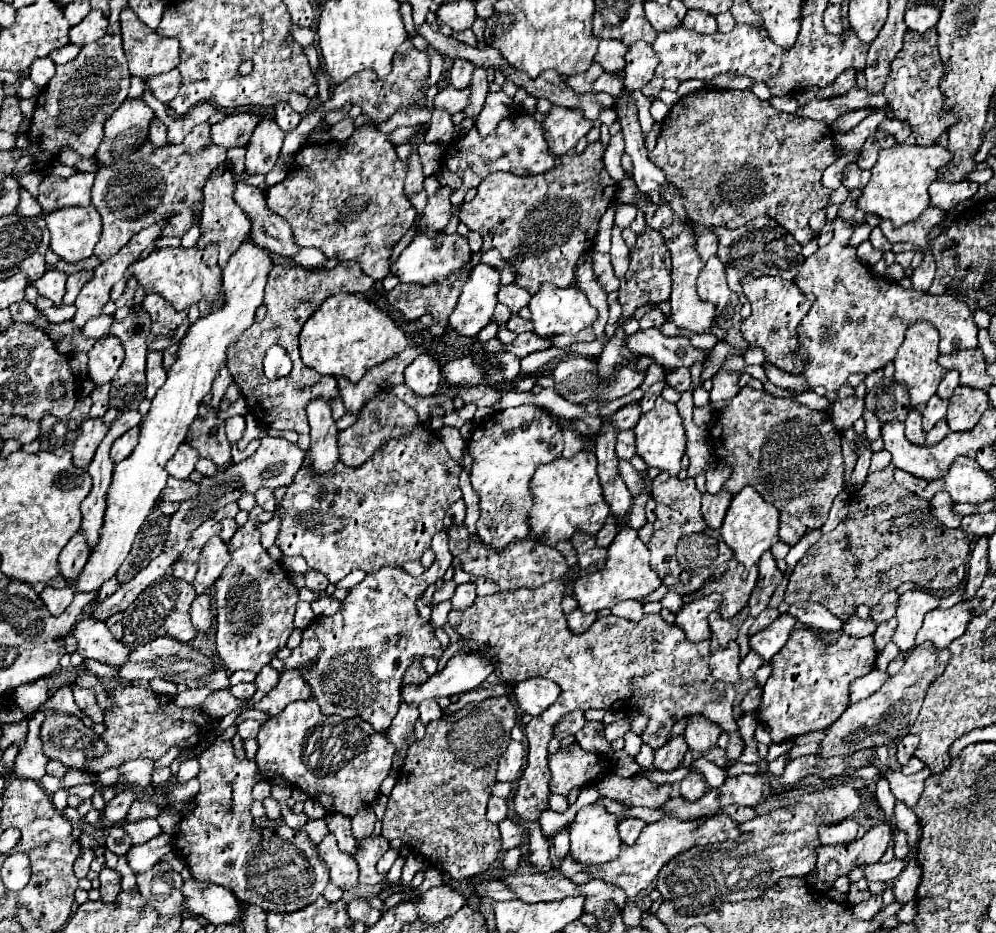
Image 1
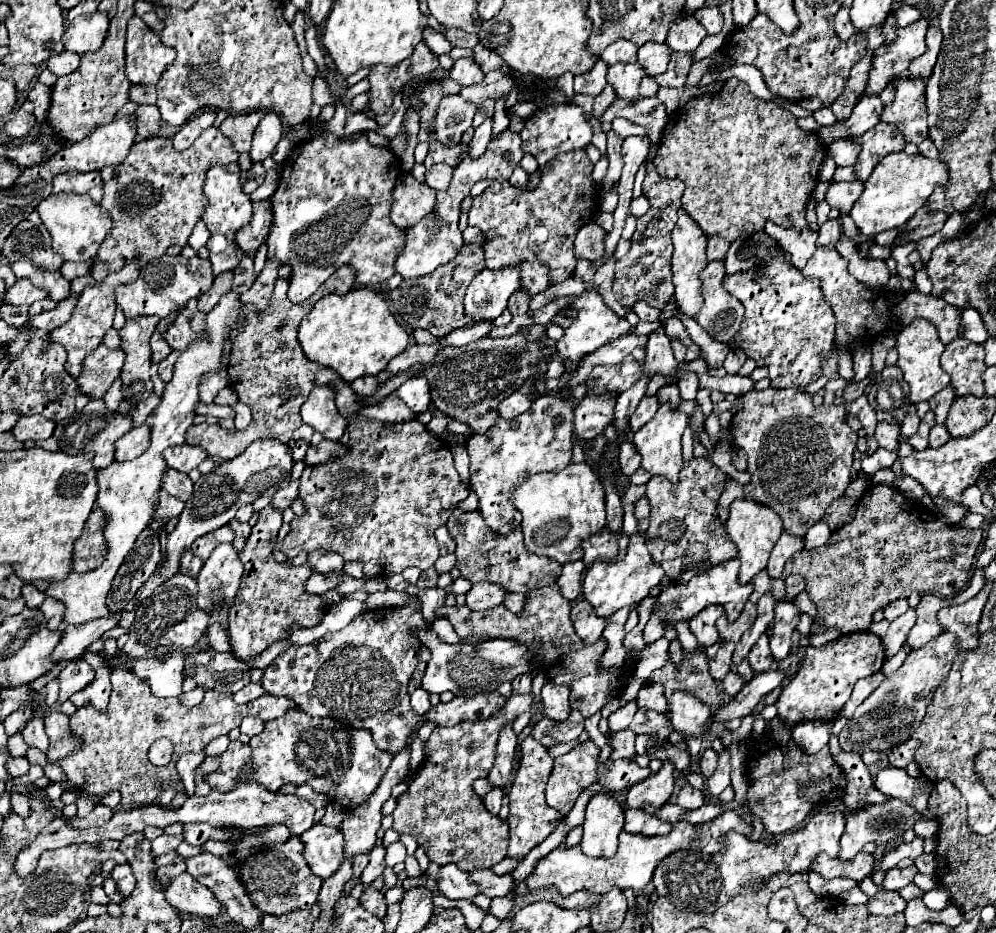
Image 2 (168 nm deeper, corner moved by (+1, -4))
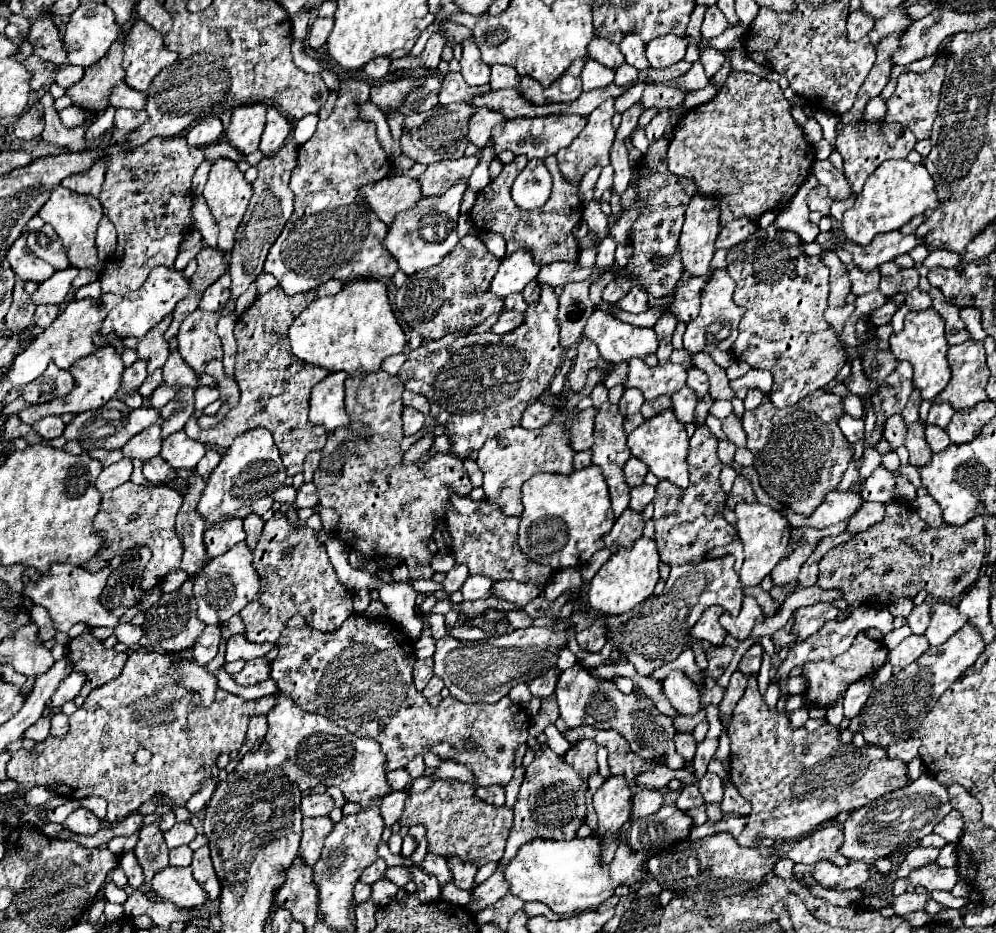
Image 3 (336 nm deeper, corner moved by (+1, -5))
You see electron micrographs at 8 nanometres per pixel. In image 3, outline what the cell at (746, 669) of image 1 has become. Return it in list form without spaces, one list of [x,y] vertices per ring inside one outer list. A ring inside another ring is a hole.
[[[715,685],[713,689],[705,689],[705,691],[701,693],[701,703],[703,703],[703,705],[709,705],[709,703],[719,705],[721,699],[723,699],[723,695],[725,695],[725,689],[723,689],[721,685]]]

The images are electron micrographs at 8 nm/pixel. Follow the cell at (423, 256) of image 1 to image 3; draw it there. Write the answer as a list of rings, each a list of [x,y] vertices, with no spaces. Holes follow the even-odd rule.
[[[461,179],[451,189],[447,189],[443,195],[437,197],[423,197],[413,209],[399,213],[389,227],[389,233],[383,241],[385,249],[397,259],[399,269],[407,275],[425,271],[437,263],[443,261],[447,253],[453,251],[453,247],[459,243],[457,236],[457,217],[460,215],[463,193],[467,189],[467,179]]]

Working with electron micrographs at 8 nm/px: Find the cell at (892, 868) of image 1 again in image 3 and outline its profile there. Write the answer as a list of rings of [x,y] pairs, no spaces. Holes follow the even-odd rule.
[[[931,863],[931,865],[925,865],[925,867],[917,867],[913,869],[907,877],[905,877],[907,885],[923,885],[929,893],[933,889],[943,889],[943,891],[951,891],[953,885],[959,881],[959,875],[957,875],[957,867],[949,867],[949,869],[943,869],[939,867],[937,863]]]

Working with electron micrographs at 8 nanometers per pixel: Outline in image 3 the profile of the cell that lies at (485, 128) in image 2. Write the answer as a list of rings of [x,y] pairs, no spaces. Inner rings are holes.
[[[477,157],[457,159],[457,161],[445,159],[445,161],[441,161],[441,163],[427,165],[425,173],[419,177],[423,197],[445,193],[445,191],[447,191],[451,185],[455,185],[461,177],[469,177],[475,165],[477,165]]]

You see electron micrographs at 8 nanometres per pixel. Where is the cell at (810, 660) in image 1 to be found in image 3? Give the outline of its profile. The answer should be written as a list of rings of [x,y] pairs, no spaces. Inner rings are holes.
[[[857,633],[855,641],[843,655],[829,659],[829,661],[817,661],[817,663],[803,665],[803,677],[807,681],[807,689],[801,695],[803,701],[809,707],[825,707],[827,709],[827,707],[835,705],[845,695],[845,691],[851,683],[879,671],[879,667],[883,667],[883,663],[887,661],[887,655],[889,655],[889,649],[881,641],[873,641],[865,633]]]

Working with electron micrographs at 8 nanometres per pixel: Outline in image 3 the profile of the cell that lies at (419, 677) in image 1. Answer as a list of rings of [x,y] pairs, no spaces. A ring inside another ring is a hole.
[[[417,659],[413,667],[413,683],[417,691],[423,691],[423,687],[431,677],[433,677],[433,659]]]

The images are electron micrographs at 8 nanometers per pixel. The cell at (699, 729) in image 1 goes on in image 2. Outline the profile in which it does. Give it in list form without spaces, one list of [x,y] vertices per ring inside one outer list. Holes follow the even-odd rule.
[[[673,692],[669,698],[669,716],[677,732],[689,736],[703,736],[711,718],[711,708],[689,692]]]

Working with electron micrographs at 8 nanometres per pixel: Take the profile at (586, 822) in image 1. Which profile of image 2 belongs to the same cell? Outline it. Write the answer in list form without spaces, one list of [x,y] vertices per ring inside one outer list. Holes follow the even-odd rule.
[[[597,792],[589,806],[583,824],[581,850],[593,858],[611,858],[617,850],[617,836],[623,830],[625,812],[621,802],[605,792]]]

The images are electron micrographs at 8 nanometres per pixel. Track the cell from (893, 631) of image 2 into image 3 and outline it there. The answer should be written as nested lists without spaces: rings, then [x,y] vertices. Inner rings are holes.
[[[925,601],[925,603],[919,605],[919,607],[913,607],[911,615],[907,617],[907,625],[911,627],[913,633],[921,635],[921,633],[927,629],[927,625],[929,625],[929,613],[931,613],[929,601]]]

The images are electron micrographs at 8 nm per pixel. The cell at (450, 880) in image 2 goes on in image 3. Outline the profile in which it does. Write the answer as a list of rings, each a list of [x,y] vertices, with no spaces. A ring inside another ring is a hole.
[[[427,853],[423,863],[421,863],[421,869],[427,871],[427,873],[433,873],[437,877],[437,881],[439,881],[439,887],[445,887],[447,883],[453,881],[453,873],[451,873],[451,869],[447,865],[447,859],[441,857],[441,855]]]

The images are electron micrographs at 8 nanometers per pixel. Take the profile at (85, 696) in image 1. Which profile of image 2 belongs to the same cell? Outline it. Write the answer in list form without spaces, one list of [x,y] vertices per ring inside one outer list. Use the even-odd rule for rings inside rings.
[[[85,652],[83,658],[95,668],[95,678],[89,686],[85,686],[83,690],[79,690],[77,694],[73,694],[73,698],[69,698],[77,708],[81,706],[95,706],[97,710],[105,710],[107,702],[109,702],[109,690],[111,690],[111,668],[107,664],[107,658],[103,654],[95,654],[95,652]]]

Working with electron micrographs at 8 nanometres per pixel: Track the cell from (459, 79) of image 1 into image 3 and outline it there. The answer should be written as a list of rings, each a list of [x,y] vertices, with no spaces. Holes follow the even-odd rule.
[[[473,39],[463,41],[463,57],[461,57],[461,75],[467,81],[467,85],[487,85],[491,69],[483,63],[477,45]]]

